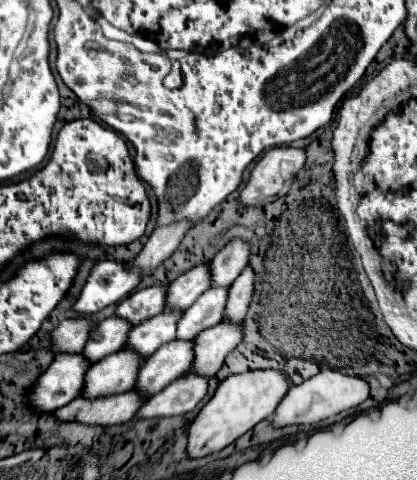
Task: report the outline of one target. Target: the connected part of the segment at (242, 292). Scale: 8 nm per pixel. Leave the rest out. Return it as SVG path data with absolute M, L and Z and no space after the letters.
M247 266L241 272L241 276L235 280L235 284L229 288L223 320L229 320L231 324L239 324L249 308L251 296L253 296L253 270L251 266Z

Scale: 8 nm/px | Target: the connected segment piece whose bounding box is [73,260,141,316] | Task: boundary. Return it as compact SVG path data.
M97 262L91 270L87 284L83 286L81 298L75 302L73 310L77 316L91 316L109 304L117 304L127 294L131 294L141 282L137 268L123 270L125 262Z

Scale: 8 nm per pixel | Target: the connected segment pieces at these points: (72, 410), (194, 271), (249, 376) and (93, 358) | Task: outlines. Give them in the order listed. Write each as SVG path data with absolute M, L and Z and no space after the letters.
M133 390L121 394L121 396L109 396L105 400L81 400L75 398L67 406L53 412L55 420L59 422L79 422L87 426L101 426L109 428L115 424L125 424L131 420L133 412L141 408L145 398L137 396Z
M207 264L191 268L177 280L169 284L165 294L165 308L175 312L185 312L205 290L209 288L209 270Z
M249 370L245 374L227 376L219 384L215 396L201 408L201 412L189 426L189 456L203 458L207 454L219 452L231 442L235 442L239 436L243 436L247 430L251 430L255 424L273 416L277 404L283 400L289 386L289 376L281 370Z
M111 316L103 320L99 326L95 326L89 332L89 340L85 348L81 350L83 358L87 358L91 364L99 362L101 358L121 350L121 344L125 344L125 336L129 332L129 322L119 320L117 316Z

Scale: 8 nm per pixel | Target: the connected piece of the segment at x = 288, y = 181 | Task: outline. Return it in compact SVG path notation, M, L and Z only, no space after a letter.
M293 146L271 148L251 170L249 182L239 194L239 204L247 208L283 198L289 192L295 174L303 168L303 164L305 164L303 148Z

